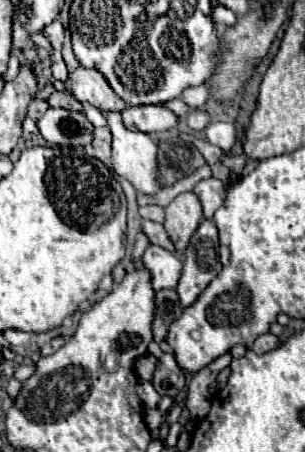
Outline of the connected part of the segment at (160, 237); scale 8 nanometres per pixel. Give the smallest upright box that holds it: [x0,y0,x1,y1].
[141,220,173,252]

